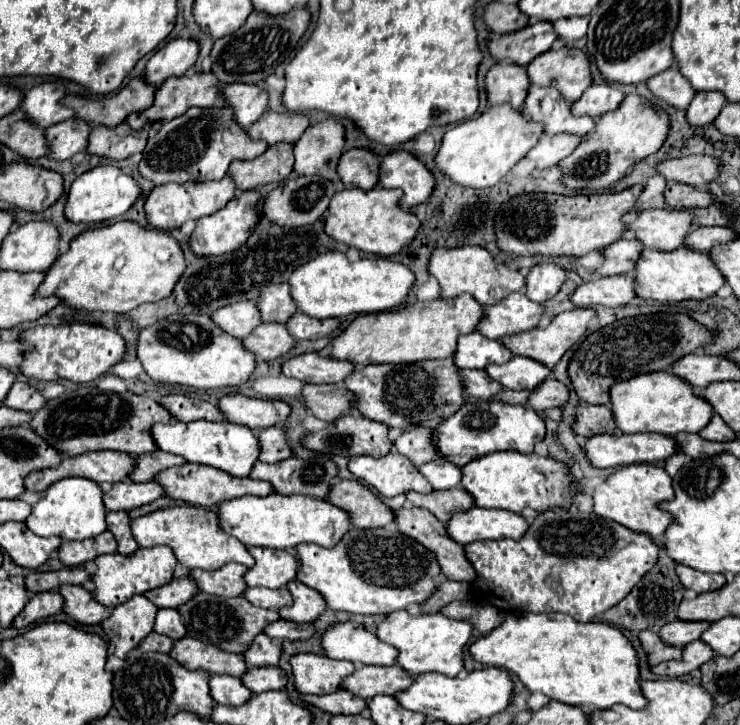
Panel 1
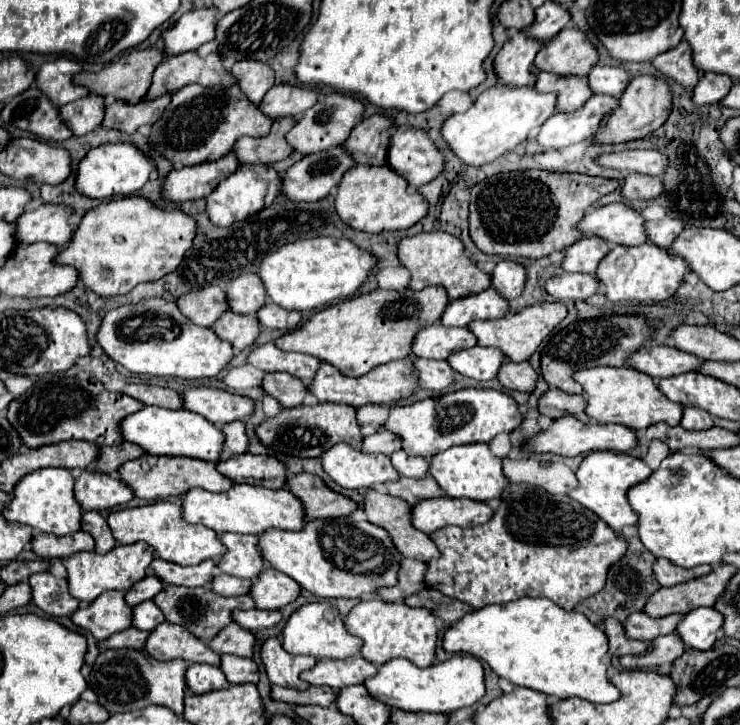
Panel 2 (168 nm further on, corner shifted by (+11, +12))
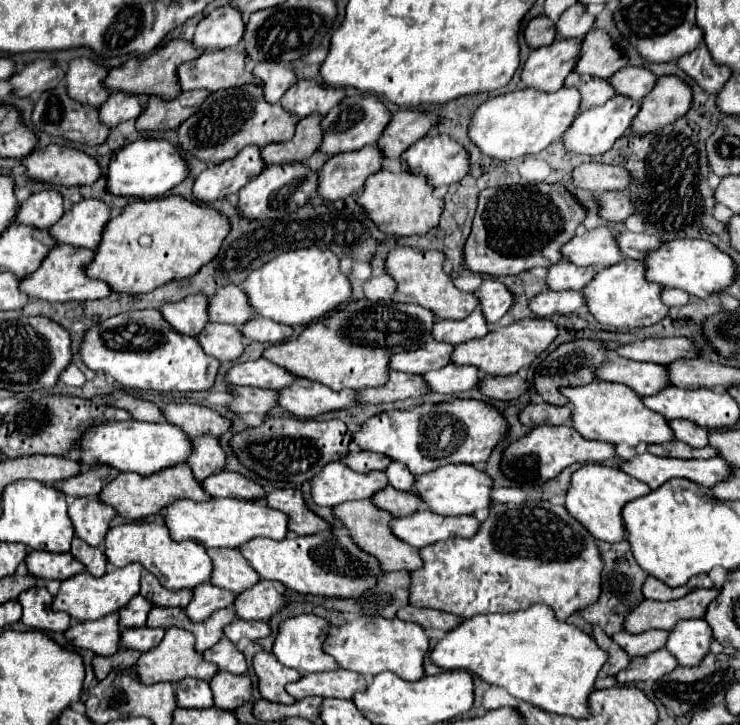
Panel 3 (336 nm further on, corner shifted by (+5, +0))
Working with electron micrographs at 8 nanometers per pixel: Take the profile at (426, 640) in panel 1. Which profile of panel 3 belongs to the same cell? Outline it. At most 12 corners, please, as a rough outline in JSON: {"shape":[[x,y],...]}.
{"shape":[[365,616],[325,640],[341,668],[425,676],[415,622]]}

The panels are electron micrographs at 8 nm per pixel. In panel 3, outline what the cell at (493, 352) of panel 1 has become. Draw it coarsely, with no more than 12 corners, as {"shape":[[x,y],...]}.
{"shape":[[437,340],[391,358],[391,368],[411,374],[439,370],[455,346]]}

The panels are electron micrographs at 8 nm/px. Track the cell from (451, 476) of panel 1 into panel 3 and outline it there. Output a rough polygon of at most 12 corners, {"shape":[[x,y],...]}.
{"shape":[[399,462],[385,470],[397,490],[413,490],[415,476]]}

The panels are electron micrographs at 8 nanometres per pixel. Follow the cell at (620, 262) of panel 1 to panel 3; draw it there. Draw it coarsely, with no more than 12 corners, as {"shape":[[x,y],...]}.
{"shape":[[557,262],[549,290],[583,290],[597,268]]}

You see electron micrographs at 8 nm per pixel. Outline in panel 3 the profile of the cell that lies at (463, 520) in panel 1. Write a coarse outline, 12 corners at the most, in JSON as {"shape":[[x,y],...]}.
{"shape":[[423,508],[395,518],[391,530],[423,548],[447,538],[471,538],[475,516],[435,516]]}

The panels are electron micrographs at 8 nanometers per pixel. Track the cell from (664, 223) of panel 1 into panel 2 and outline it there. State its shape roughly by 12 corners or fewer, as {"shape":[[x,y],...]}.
{"shape":[[619,202],[591,210],[577,224],[607,244],[647,242],[637,210]]}

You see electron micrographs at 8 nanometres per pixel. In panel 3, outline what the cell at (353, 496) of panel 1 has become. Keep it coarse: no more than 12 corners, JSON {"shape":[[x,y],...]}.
{"shape":[[299,488],[267,494],[267,504],[287,512],[289,530],[299,536],[329,528],[309,510]]}

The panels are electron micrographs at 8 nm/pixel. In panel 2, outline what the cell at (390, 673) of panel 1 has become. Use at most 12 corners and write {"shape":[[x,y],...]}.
{"shape":[[361,656],[317,660],[301,674],[313,686],[363,684],[377,666]]}

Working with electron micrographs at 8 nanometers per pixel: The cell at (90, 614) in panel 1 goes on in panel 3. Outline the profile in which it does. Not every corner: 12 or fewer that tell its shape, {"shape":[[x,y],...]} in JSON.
{"shape":[[35,586],[17,600],[21,622],[41,632],[65,632],[67,612],[51,612],[53,596]]}

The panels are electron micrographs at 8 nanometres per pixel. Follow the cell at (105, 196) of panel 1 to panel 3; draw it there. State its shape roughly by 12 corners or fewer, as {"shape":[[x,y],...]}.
{"shape":[[141,138],[113,154],[107,192],[159,198],[187,164],[167,140]]}

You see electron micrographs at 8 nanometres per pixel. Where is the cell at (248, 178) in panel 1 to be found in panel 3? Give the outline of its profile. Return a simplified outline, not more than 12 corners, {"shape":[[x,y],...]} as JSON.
{"shape":[[321,116],[299,120],[289,142],[261,150],[267,166],[303,162],[321,144]]}

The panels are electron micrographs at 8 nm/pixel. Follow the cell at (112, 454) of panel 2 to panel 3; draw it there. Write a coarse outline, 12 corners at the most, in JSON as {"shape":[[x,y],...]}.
{"shape":[[107,464],[83,468],[55,484],[73,498],[99,496],[119,470]]}

